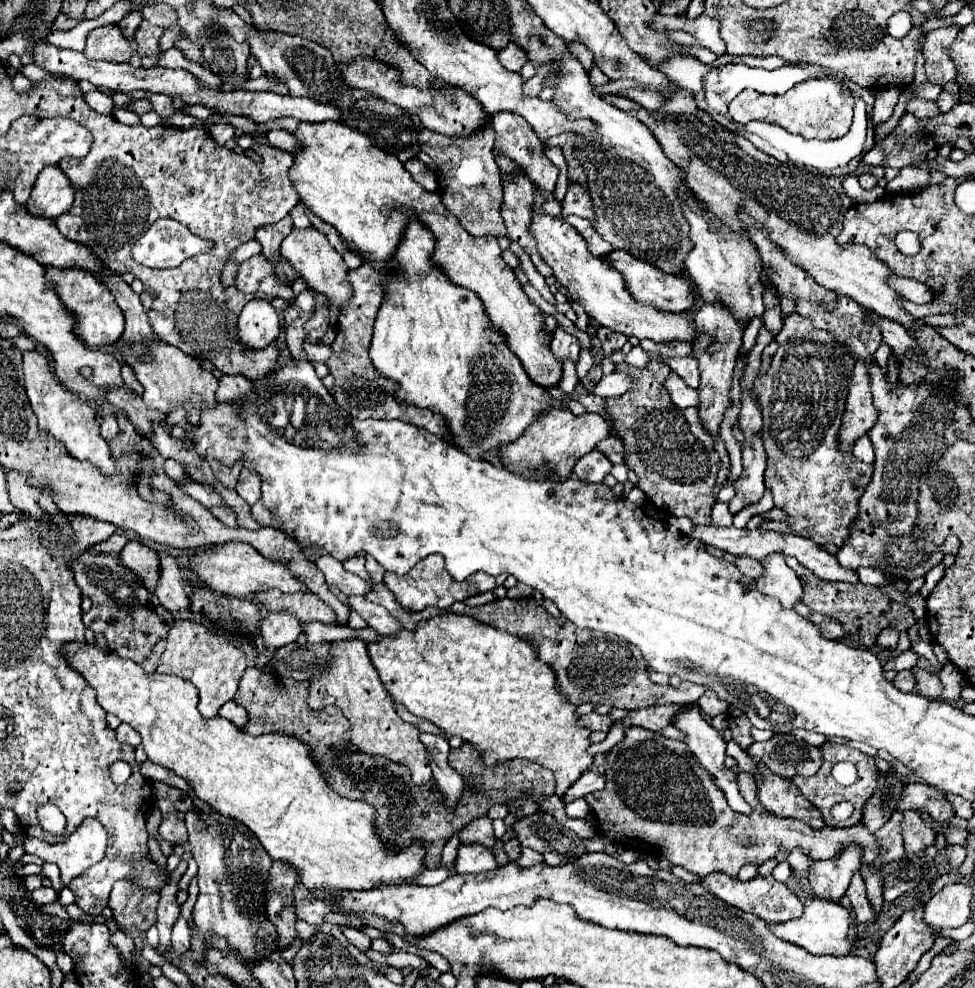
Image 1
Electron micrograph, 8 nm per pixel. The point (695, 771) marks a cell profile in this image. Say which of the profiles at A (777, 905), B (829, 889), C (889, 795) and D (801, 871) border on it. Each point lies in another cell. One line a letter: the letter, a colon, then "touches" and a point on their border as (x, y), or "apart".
A: touches (717, 872)
B: touches (841, 850)
C: touches (866, 827)
D: touches (802, 850)

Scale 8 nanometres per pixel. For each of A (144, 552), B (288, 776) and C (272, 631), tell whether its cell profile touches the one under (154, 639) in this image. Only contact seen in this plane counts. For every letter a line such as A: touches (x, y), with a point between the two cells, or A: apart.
A: touches (133, 573)
B: touches (132, 660)
C: apart

